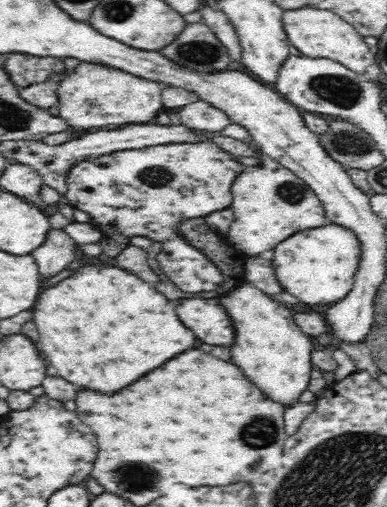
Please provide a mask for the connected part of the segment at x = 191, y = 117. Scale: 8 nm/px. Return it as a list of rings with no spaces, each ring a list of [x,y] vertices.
[[[196,101],[180,107],[180,124],[199,131],[219,132],[230,125],[230,119],[210,104]]]

